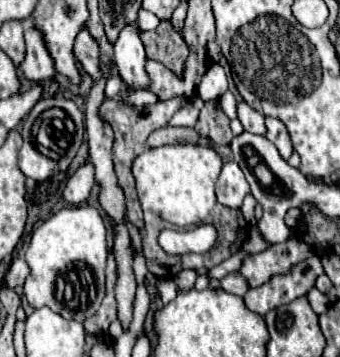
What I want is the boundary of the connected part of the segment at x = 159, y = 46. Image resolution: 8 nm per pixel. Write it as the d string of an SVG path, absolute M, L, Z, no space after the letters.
M161 21L157 29L143 31L141 41L145 45L145 53L149 59L163 63L177 75L183 75L183 63L189 51L181 33L175 31L171 21Z

